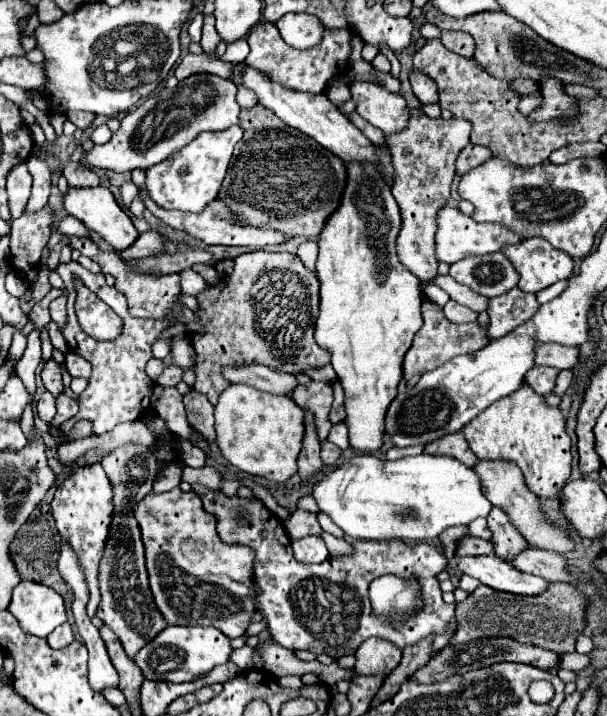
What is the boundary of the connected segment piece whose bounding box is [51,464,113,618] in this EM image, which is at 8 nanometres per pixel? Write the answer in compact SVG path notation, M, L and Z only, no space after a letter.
M93 464L93 468L77 468L71 476L63 480L63 484L57 486L55 498L51 502L51 512L57 522L59 534L67 540L71 540L71 546L75 548L79 562L83 564L83 572L87 576L87 584L91 588L91 600L87 604L89 618L95 616L101 594L99 594L99 562L103 558L103 550L109 538L111 530L111 518L113 518L113 490L109 484L107 474L103 472L101 464Z

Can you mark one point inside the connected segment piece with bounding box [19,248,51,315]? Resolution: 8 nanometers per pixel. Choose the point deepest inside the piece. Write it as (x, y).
(35, 293)

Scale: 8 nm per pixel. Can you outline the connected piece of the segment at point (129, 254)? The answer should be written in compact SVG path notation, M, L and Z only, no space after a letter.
M143 232L135 244L131 248L127 248L127 252L121 252L119 256L123 260L137 260L137 258L147 258L147 256L157 256L157 254L163 254L165 248L163 248L163 236L159 232Z

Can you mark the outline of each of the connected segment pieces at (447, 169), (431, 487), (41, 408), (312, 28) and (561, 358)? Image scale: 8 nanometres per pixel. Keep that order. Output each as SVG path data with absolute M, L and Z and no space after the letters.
M411 110L407 130L387 136L389 152L395 166L393 196L401 208L403 226L397 236L399 260L421 280L433 282L439 276L439 260L435 256L435 226L437 212L449 200L449 188L455 176L455 160L459 152L469 144L471 124L467 120L443 120L429 118L421 110Z
M373 454L353 456L345 466L335 468L313 488L321 512L325 512L347 536L357 540L405 540L405 542L431 542L445 528L469 524L475 518L487 518L491 502L481 490L481 480L473 468L461 464L451 456L405 456L395 462L383 462Z
M43 392L37 400L37 416L45 422L51 422L55 416L55 398L49 392Z
M301 12L285 14L283 18L275 22L275 26L279 28L281 38L287 44L301 48L301 50L319 44L319 40L323 38L323 30L325 30L325 26L319 24L317 16L307 16Z
M541 344L537 348L537 366L553 366L553 368L573 368L579 358L579 348L561 346L561 344Z

